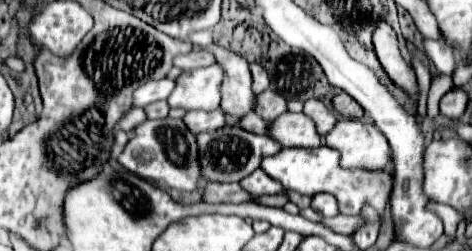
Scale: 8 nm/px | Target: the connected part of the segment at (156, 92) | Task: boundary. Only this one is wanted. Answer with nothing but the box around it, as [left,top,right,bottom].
[135,78,175,106]

